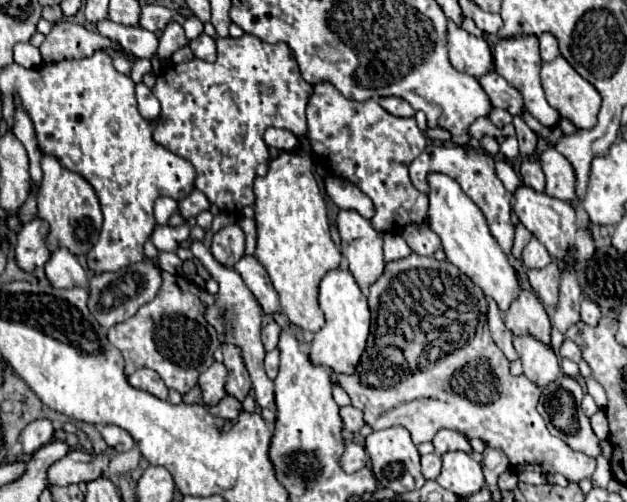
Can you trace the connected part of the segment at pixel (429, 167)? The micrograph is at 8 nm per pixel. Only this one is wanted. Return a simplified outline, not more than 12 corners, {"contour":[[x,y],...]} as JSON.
{"contour":[[428,145],[410,165],[428,193],[434,171],[458,181],[482,209],[506,255],[514,241],[512,195],[494,157],[462,145]]}

